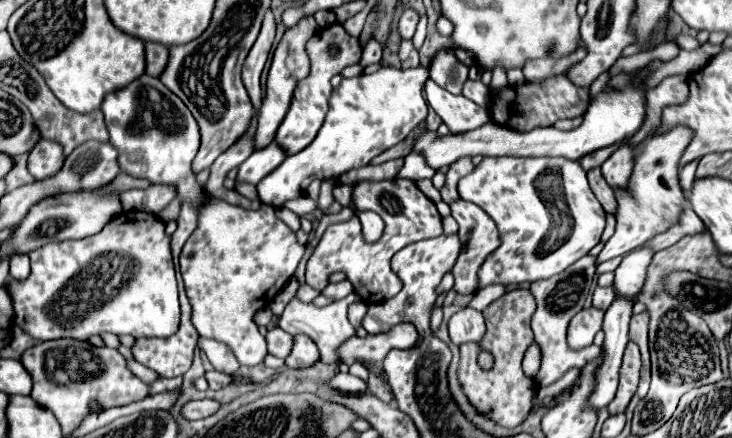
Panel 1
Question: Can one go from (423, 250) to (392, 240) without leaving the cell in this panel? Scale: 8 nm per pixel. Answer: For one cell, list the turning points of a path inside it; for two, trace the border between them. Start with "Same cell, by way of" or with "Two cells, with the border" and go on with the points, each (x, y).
Two cells, with the border (368, 305), (384, 302), (389, 298), (395, 297), (402, 290), (402, 280), (391, 268), (391, 260), (398, 251), (412, 243), (433, 239), (443, 234)

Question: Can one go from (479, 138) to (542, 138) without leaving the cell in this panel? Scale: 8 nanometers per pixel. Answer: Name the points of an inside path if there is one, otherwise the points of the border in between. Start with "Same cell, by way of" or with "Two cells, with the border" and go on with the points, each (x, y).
Same cell, by way of (511, 139)

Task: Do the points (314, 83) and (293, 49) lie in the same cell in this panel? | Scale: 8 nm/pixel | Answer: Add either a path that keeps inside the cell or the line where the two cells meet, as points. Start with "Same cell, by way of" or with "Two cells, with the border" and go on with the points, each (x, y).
Two cells, with the border (274, 140), (278, 127), (280, 127), (286, 113), (288, 113), (294, 89), (301, 80), (304, 80), (310, 74), (311, 63), (305, 46), (320, 28)

